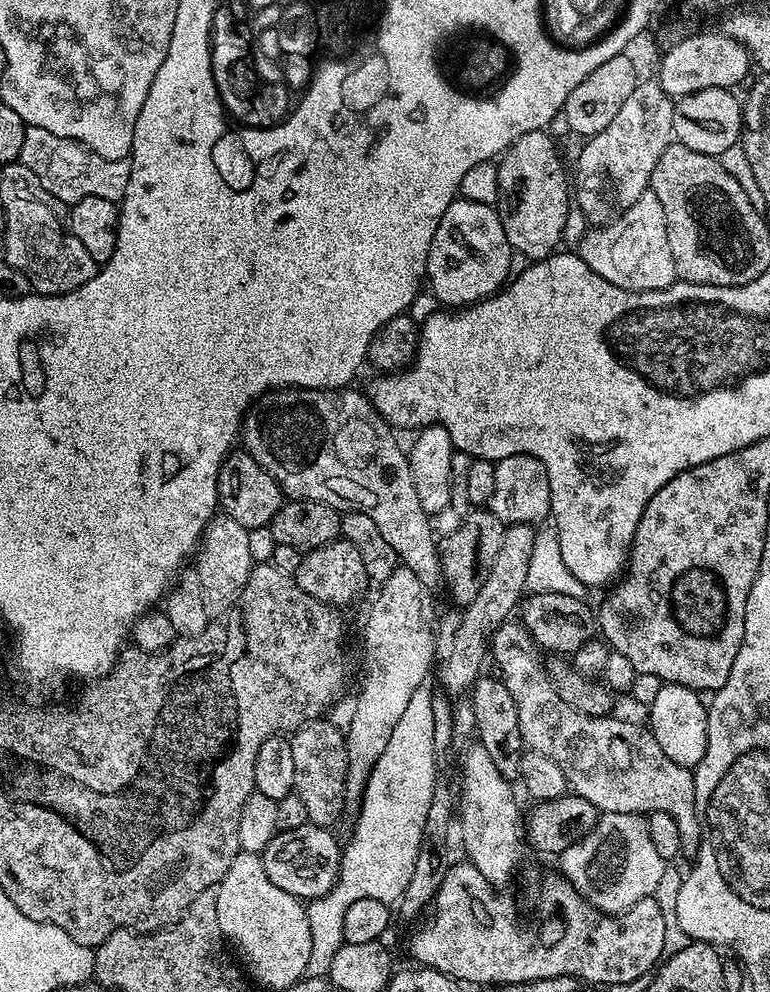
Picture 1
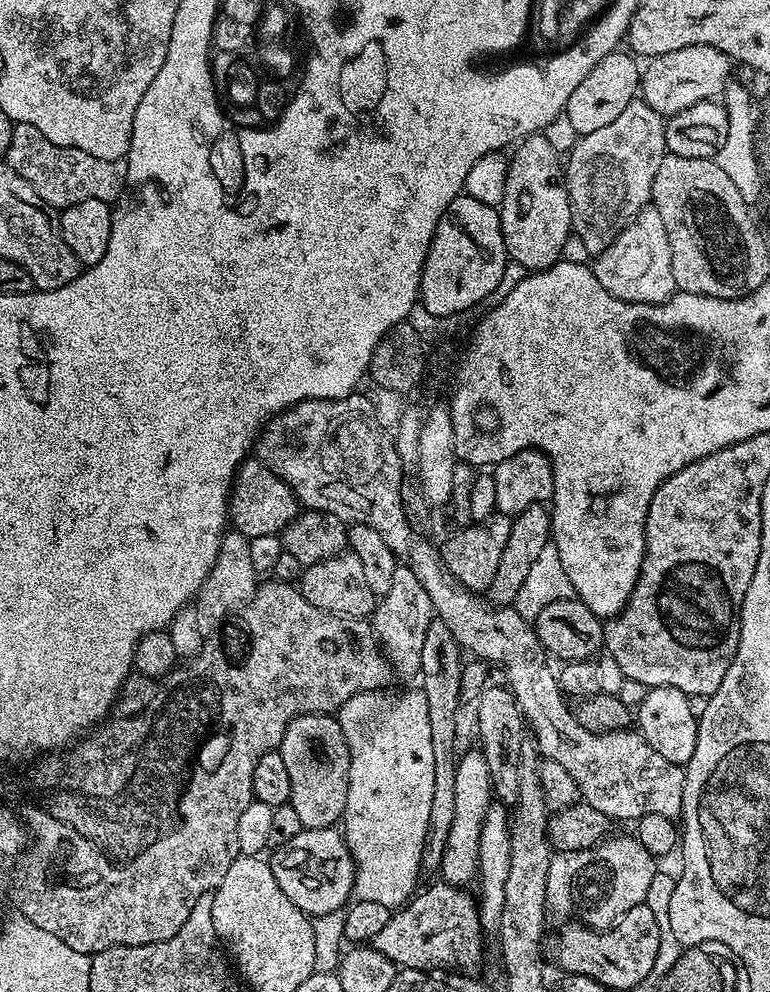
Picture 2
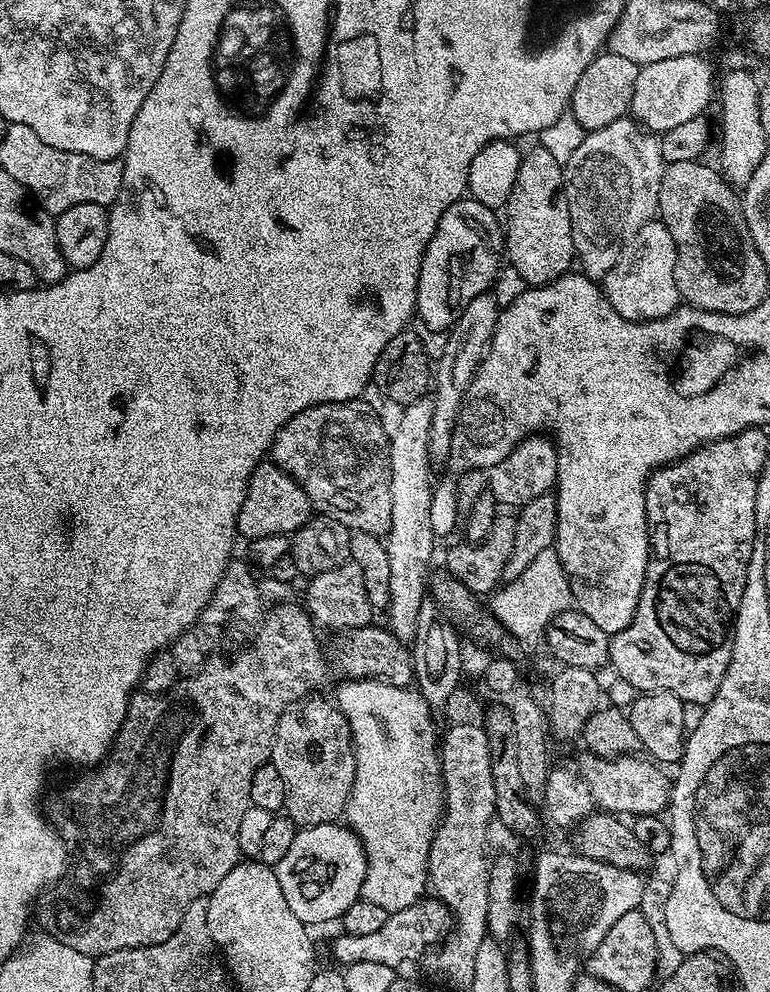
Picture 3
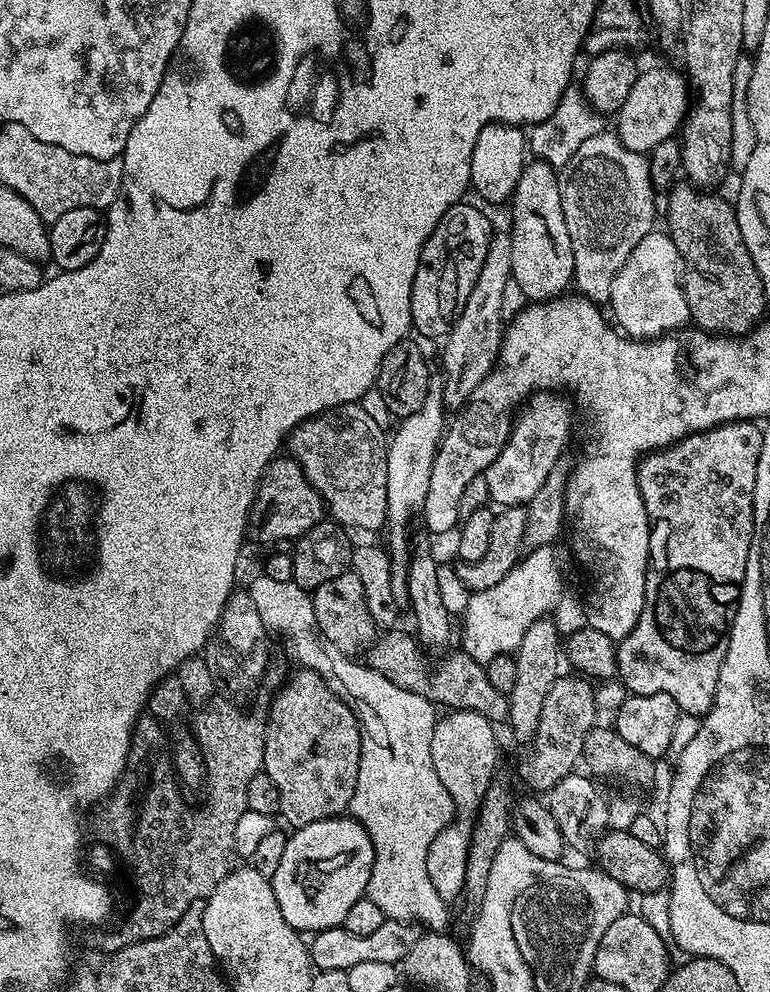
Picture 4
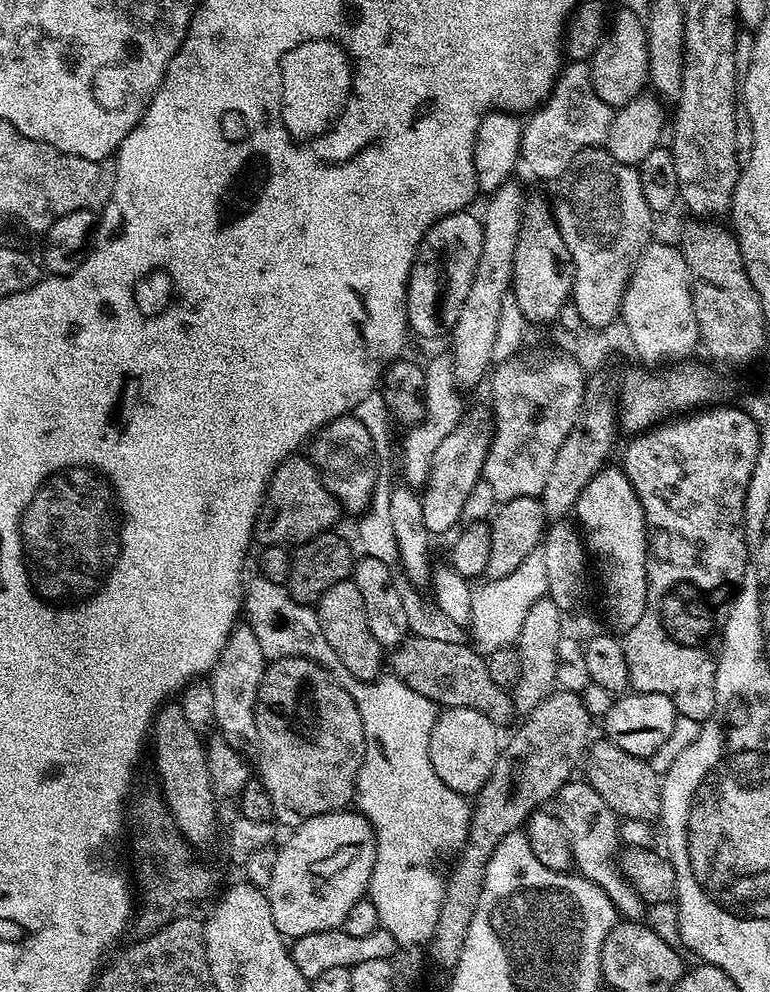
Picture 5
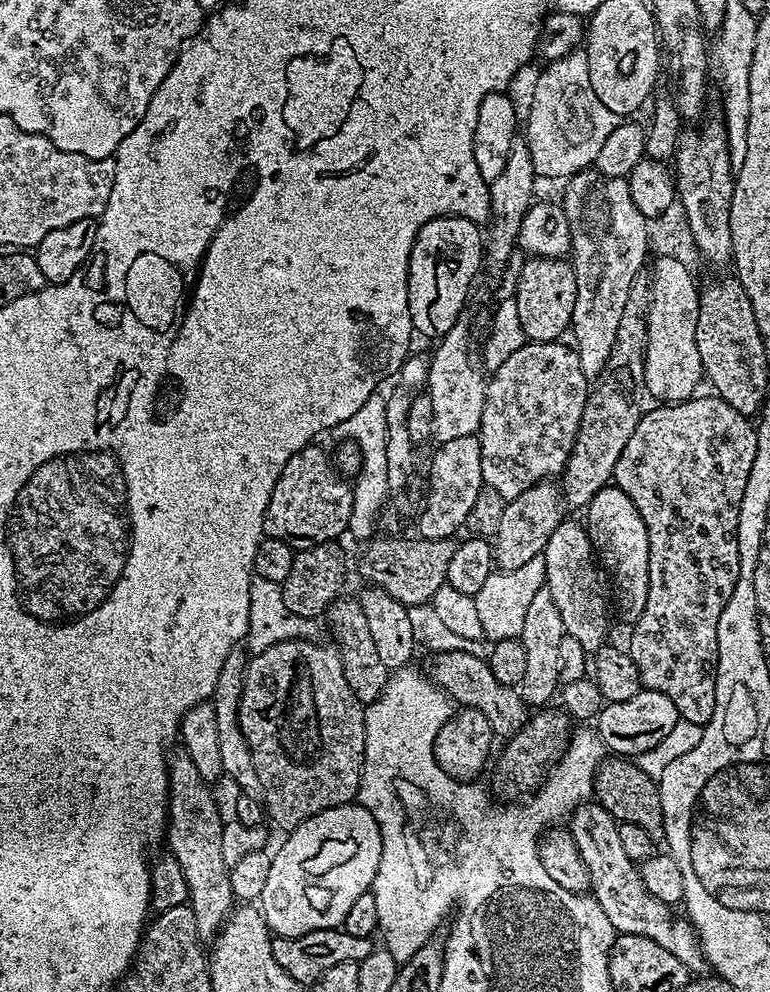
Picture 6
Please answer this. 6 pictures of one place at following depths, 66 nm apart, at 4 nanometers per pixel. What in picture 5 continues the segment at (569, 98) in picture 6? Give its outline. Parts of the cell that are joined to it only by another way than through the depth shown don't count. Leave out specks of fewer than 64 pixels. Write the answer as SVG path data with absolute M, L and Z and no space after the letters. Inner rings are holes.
M584 62L565 63L548 99L524 124L520 143L523 167L528 167L540 180L559 181L577 152L599 145L607 137L613 115L613 109L594 90L591 67Z

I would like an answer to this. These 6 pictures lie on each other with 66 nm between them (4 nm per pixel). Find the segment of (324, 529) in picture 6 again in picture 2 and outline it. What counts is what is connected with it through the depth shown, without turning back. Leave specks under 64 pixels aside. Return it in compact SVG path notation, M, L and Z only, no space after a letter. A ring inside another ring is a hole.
M249 458L241 464L232 480L232 495L228 498L230 524L235 531L248 537L249 541L263 536L275 536L283 532L284 527L300 515L302 505L278 474L271 472L266 465L255 458Z

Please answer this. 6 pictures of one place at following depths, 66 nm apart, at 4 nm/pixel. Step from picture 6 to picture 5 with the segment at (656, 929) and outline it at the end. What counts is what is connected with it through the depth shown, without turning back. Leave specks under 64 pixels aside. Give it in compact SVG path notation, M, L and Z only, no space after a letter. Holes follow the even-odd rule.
M573 778L560 787L554 797L554 813L566 828L572 847L572 863L575 871L592 884L596 884L610 898L617 913L624 920L643 921L646 905L644 900L620 875L618 849L620 843L620 820L614 810L606 806L597 790L580 778Z

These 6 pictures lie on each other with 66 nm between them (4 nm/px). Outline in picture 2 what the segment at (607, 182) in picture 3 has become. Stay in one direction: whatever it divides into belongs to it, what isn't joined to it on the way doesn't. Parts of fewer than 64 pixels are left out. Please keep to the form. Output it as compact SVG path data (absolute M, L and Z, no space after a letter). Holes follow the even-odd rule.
M637 98L602 130L577 139L566 156L564 183L568 186L572 231L591 254L603 254L616 241L626 225L632 223L642 209L649 207L654 174L666 155L665 117L643 98Z

